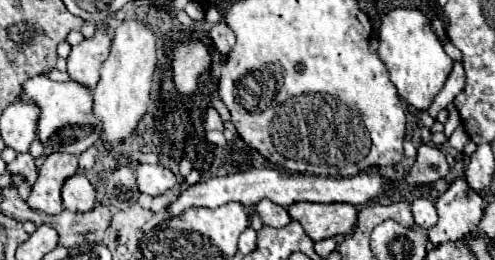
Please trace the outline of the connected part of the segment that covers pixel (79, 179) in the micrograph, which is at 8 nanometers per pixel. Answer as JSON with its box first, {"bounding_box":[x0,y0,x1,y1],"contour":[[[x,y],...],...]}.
{"bounding_box":[62,174,98,212],"contour":[[[76,174],[64,182],[62,202],[64,202],[64,208],[72,212],[88,212],[98,204],[94,186],[82,174]]]}

